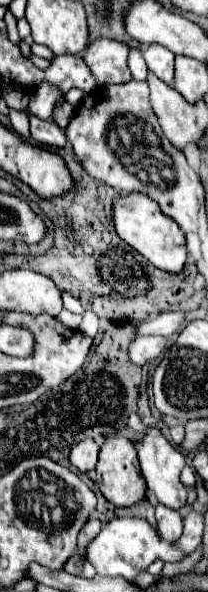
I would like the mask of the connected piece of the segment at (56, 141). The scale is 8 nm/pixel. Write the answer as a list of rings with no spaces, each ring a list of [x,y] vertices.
[[[31,118],[31,140],[35,140],[37,144],[57,148],[63,148],[67,144],[63,130],[55,122],[45,122],[39,118]]]

